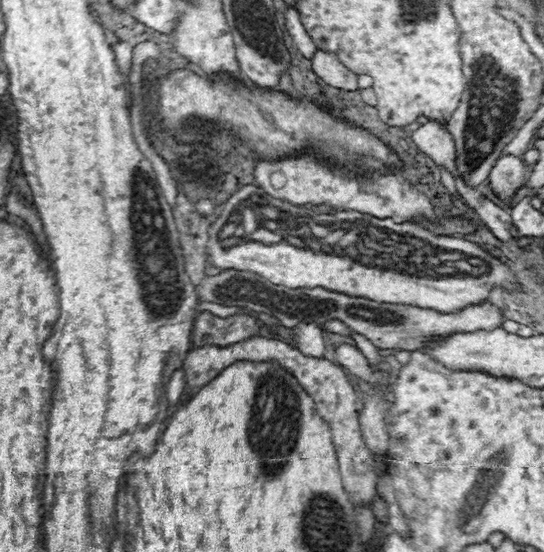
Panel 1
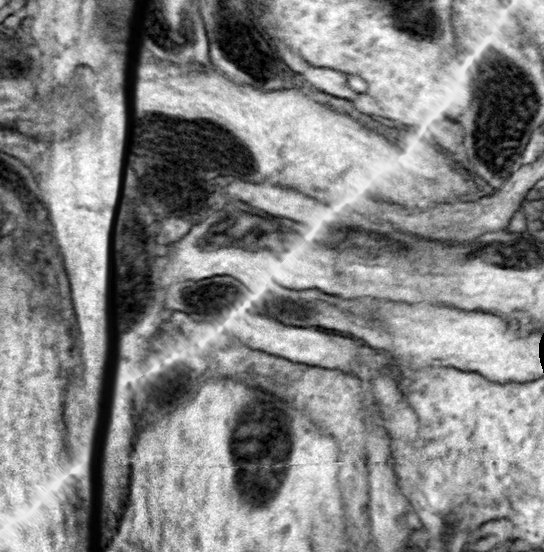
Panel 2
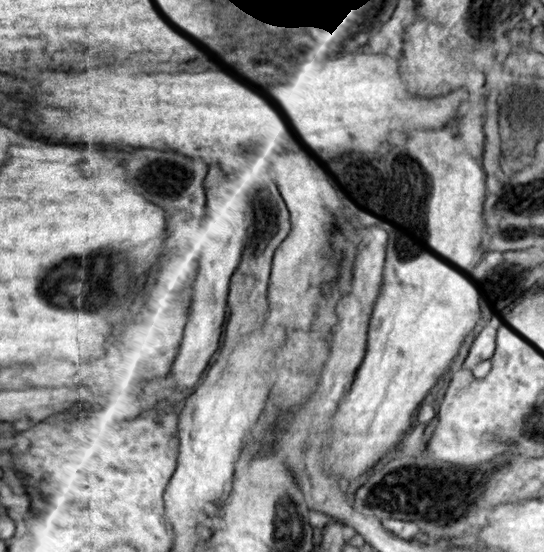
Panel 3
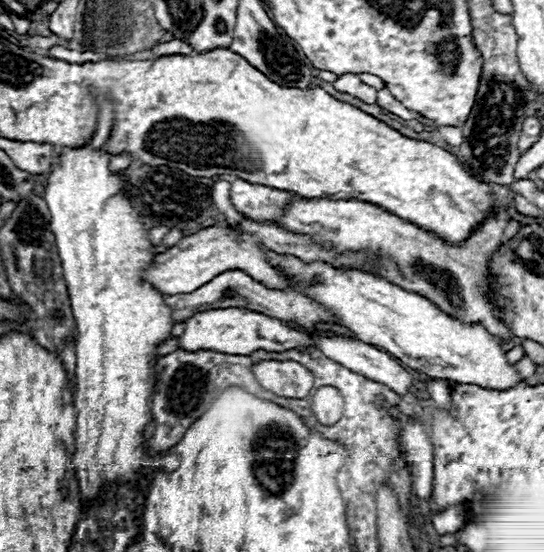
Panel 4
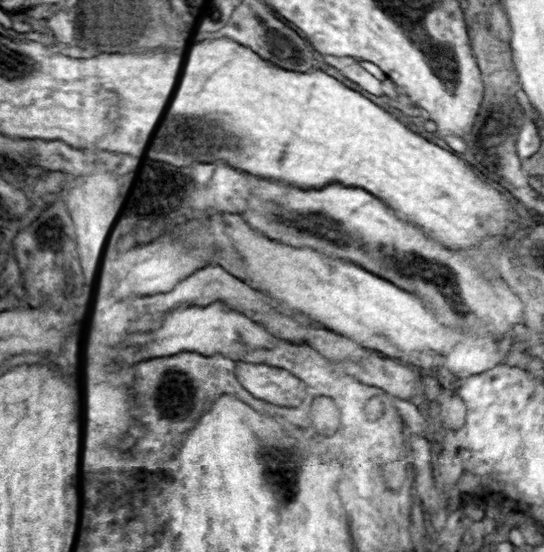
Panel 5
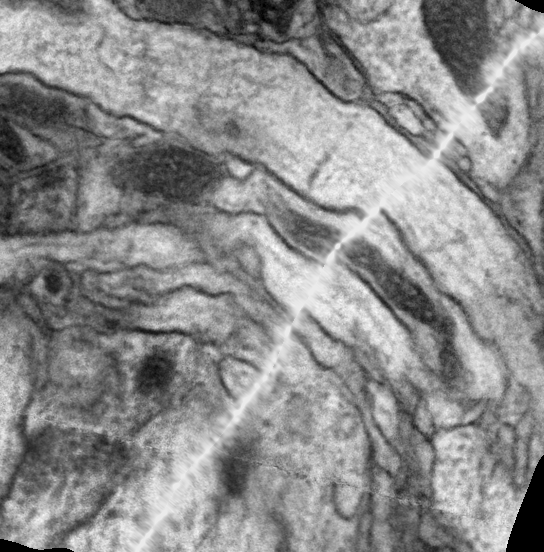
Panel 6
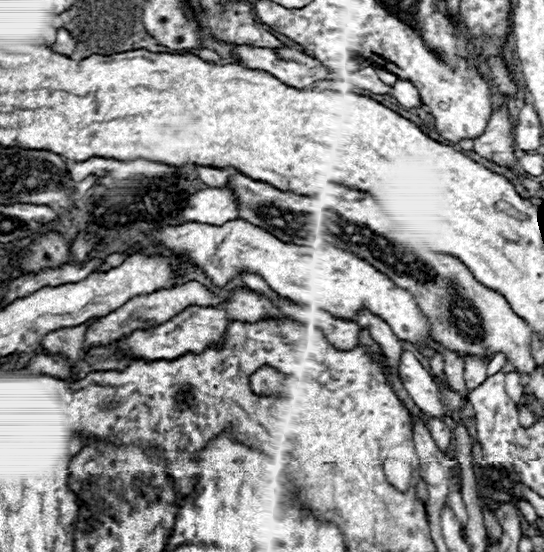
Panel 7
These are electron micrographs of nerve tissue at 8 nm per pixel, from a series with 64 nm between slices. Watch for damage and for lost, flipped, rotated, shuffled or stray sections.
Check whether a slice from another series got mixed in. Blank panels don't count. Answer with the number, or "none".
none

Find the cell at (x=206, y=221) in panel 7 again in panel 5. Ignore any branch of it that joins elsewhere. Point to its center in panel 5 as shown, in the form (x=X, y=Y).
(x=227, y=191)

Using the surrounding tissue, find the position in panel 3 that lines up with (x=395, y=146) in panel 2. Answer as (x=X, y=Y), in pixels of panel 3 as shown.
(x=420, y=397)

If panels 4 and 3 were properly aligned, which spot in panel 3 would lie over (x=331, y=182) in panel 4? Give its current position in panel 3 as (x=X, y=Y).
(x=386, y=328)

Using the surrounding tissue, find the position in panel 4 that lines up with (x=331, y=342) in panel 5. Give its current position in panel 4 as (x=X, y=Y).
(x=339, y=336)

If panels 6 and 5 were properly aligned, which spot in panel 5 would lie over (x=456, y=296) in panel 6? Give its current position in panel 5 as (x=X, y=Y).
(x=452, y=247)

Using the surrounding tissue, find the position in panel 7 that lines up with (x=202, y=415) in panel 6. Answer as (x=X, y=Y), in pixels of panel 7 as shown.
(x=240, y=427)

